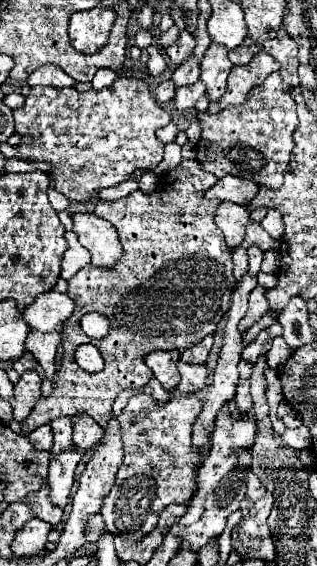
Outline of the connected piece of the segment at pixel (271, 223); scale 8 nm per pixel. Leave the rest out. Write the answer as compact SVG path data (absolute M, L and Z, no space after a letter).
M268 209L268 215L262 219L260 223L274 239L282 239L284 235L284 223L282 223L282 215L276 209Z

